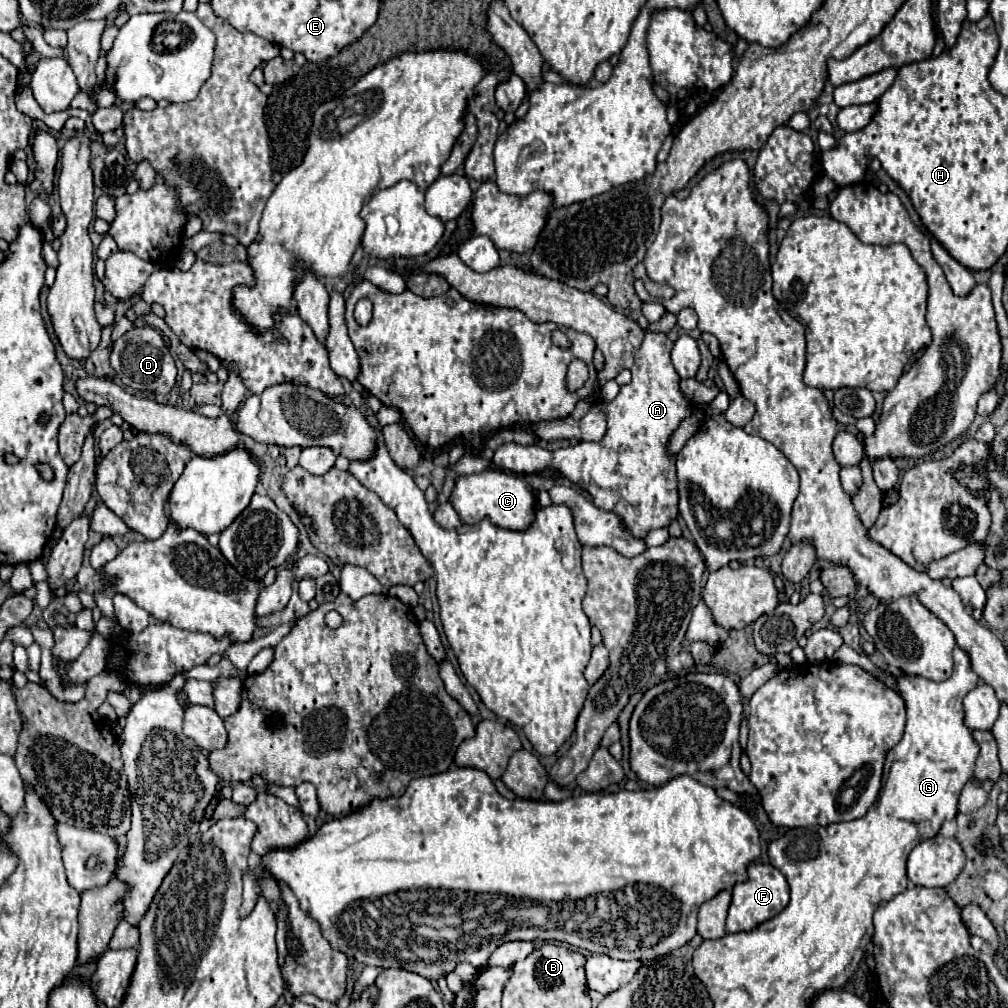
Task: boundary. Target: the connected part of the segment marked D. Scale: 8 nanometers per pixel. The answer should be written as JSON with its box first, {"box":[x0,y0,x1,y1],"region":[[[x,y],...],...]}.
{"box":[110,326,176,394],"region":[[[134,326],[124,336],[120,336],[116,340],[114,348],[112,348],[110,364],[116,370],[116,374],[120,376],[122,384],[126,384],[130,388],[136,388],[136,390],[168,394],[172,390],[172,386],[176,384],[174,358],[170,356],[170,350],[164,344],[164,340],[158,334],[158,330],[154,330],[150,326],[144,326],[144,328]]]}

